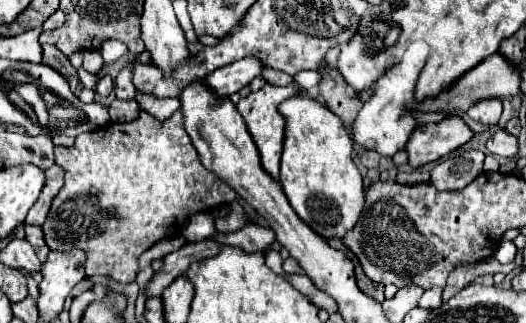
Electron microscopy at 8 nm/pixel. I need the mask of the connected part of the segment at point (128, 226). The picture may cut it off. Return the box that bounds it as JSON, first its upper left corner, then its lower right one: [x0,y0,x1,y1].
[43,110,237,284]

